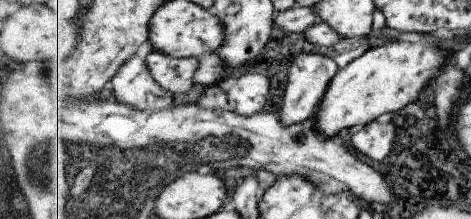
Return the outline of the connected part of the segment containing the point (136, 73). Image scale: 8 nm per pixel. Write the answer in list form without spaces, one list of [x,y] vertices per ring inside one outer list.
[[[134,55],[123,65],[114,75],[110,88],[119,103],[131,105],[137,111],[162,110],[173,106],[175,94],[163,89],[153,79],[143,55]]]

